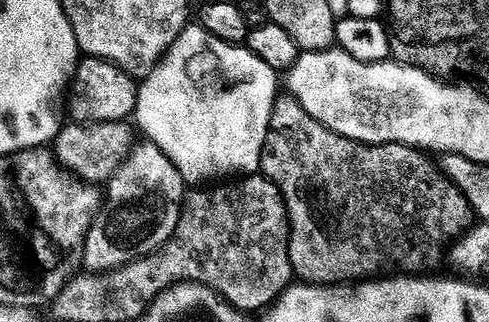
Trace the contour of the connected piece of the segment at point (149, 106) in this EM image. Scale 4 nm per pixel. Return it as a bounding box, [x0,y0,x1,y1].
[137,23,280,187]

